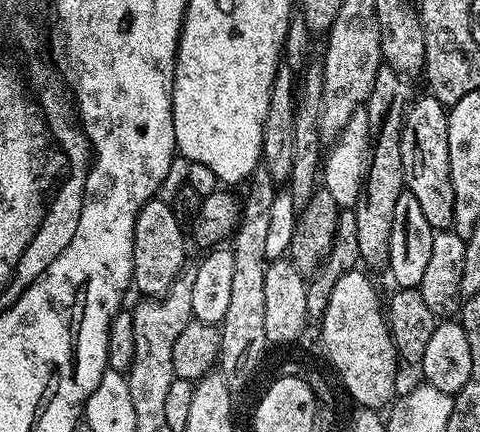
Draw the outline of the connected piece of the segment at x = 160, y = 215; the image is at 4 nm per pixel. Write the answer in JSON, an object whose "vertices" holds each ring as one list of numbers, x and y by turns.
{"vertices":[[158,196,149,199,137,212,133,228,133,275,134,289,139,289,143,296,159,296,178,278,184,269,183,261,187,258,187,242,183,239,185,230,181,220,171,211,170,201]]}

